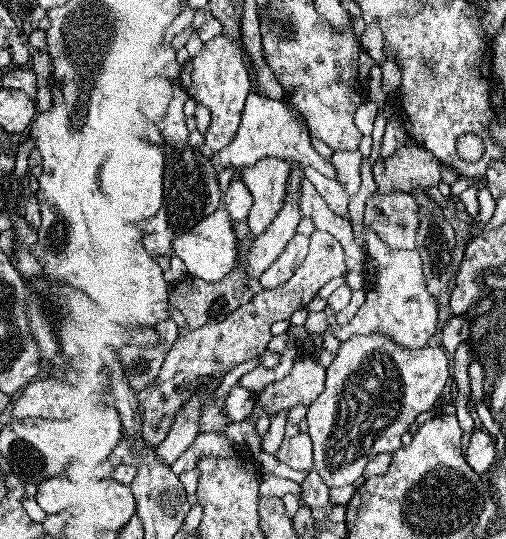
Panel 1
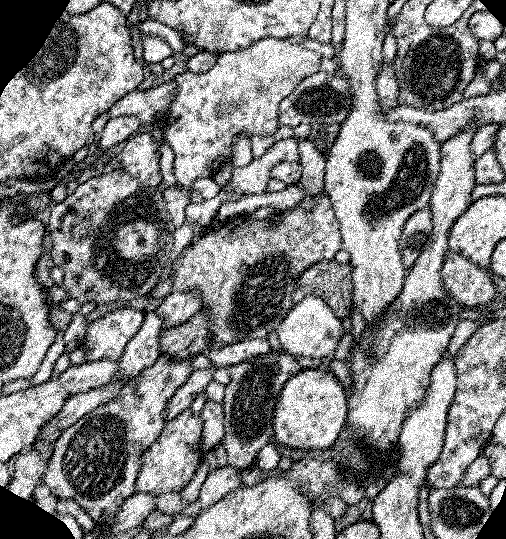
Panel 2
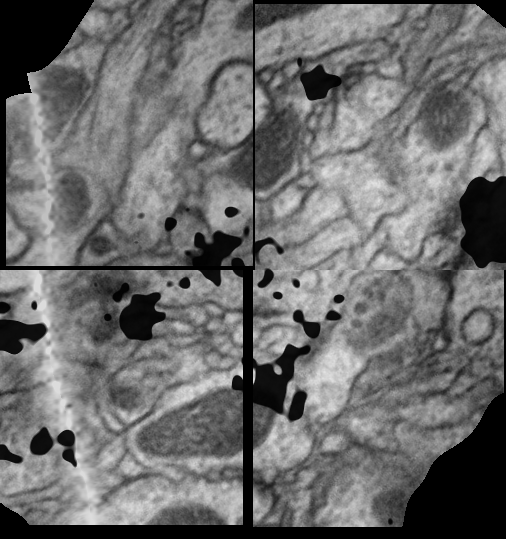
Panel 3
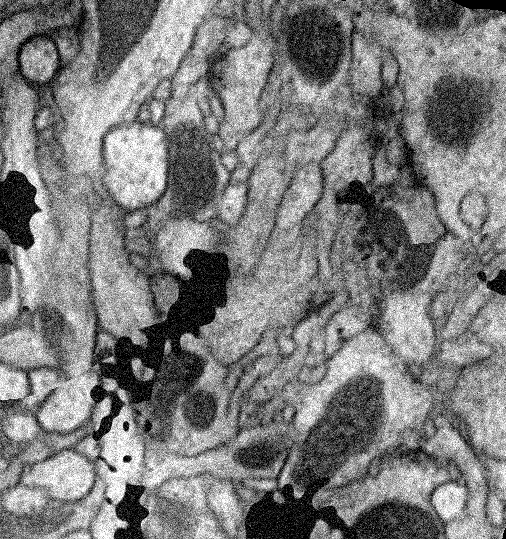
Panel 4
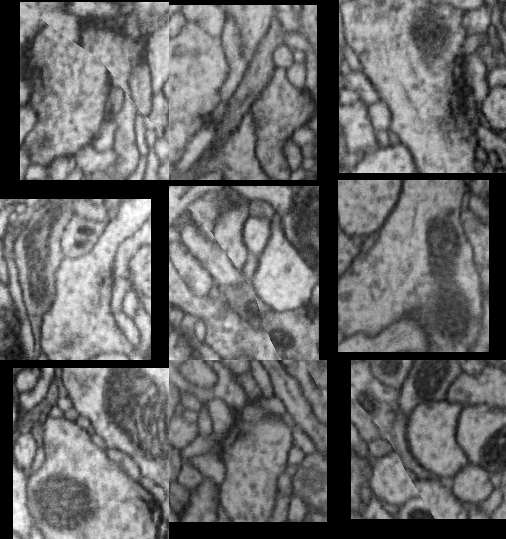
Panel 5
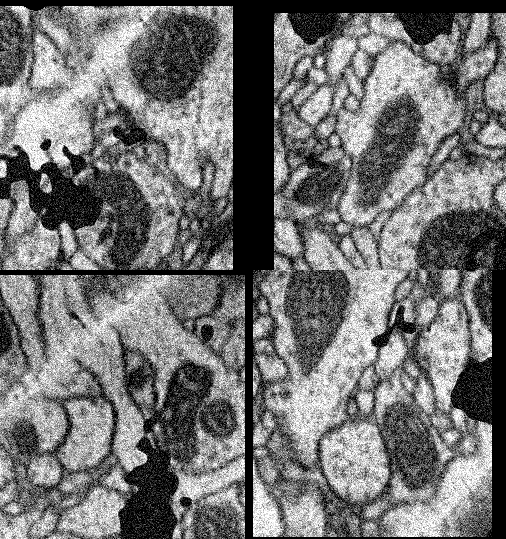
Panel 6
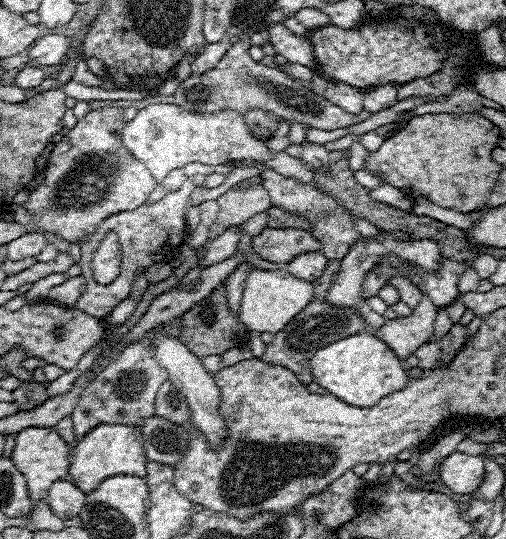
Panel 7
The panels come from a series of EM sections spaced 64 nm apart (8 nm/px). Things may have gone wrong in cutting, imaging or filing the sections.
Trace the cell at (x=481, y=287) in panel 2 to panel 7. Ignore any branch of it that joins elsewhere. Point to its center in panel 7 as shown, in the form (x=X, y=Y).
(x=168, y=510)

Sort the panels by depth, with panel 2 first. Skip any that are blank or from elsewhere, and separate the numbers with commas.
2, 6, 4, 3, 1, 5, 7

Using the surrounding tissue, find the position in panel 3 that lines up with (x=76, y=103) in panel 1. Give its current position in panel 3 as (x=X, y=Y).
(x=259, y=13)

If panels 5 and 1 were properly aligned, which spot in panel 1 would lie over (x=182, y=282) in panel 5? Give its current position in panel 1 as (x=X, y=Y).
(x=293, y=282)

